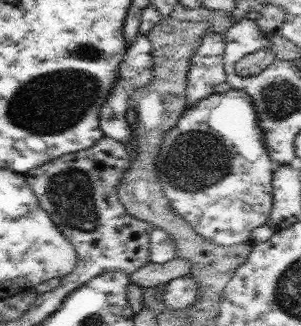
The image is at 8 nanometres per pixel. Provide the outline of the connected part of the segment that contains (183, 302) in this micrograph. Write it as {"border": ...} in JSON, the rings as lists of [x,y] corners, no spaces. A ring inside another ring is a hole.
{"border":[[[192,275],[172,279],[164,284],[163,303],[170,310],[187,310],[199,294],[199,284]]]}

